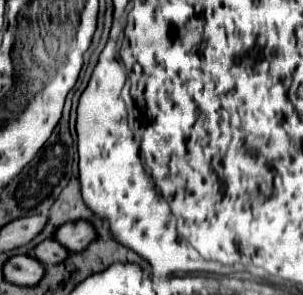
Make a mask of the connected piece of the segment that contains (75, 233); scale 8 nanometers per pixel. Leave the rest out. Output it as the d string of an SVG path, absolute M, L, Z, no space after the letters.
M85 220L65 222L53 234L53 240L57 240L69 252L81 252L93 238L95 238L95 232L91 224Z

